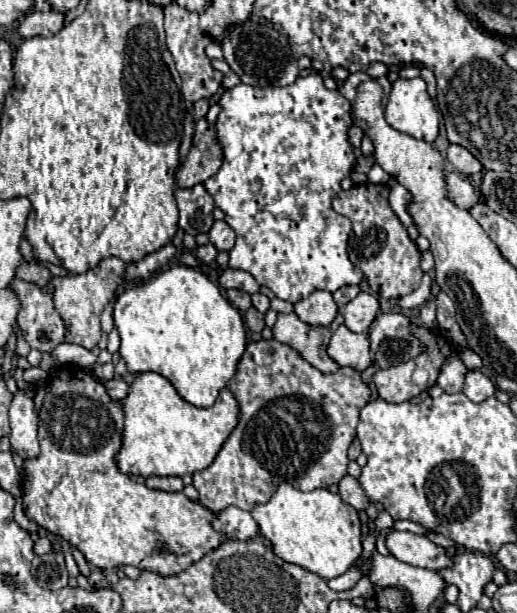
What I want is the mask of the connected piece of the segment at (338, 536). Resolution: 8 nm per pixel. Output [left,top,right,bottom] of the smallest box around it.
[253,484,361,580]

